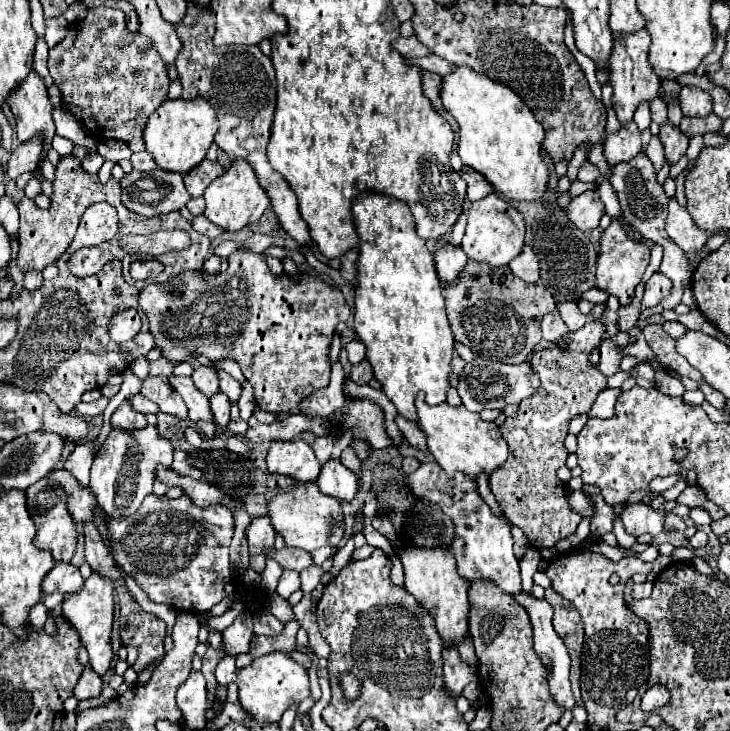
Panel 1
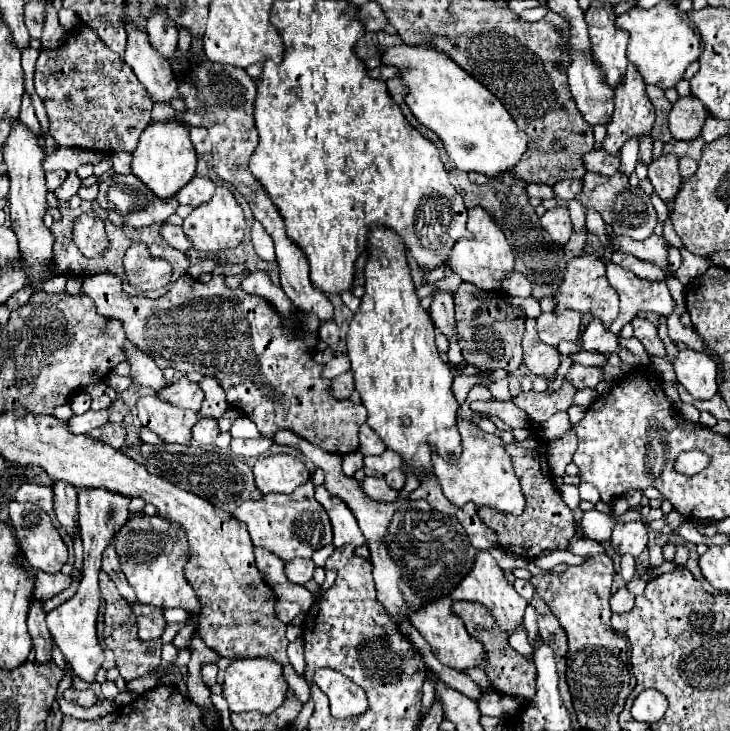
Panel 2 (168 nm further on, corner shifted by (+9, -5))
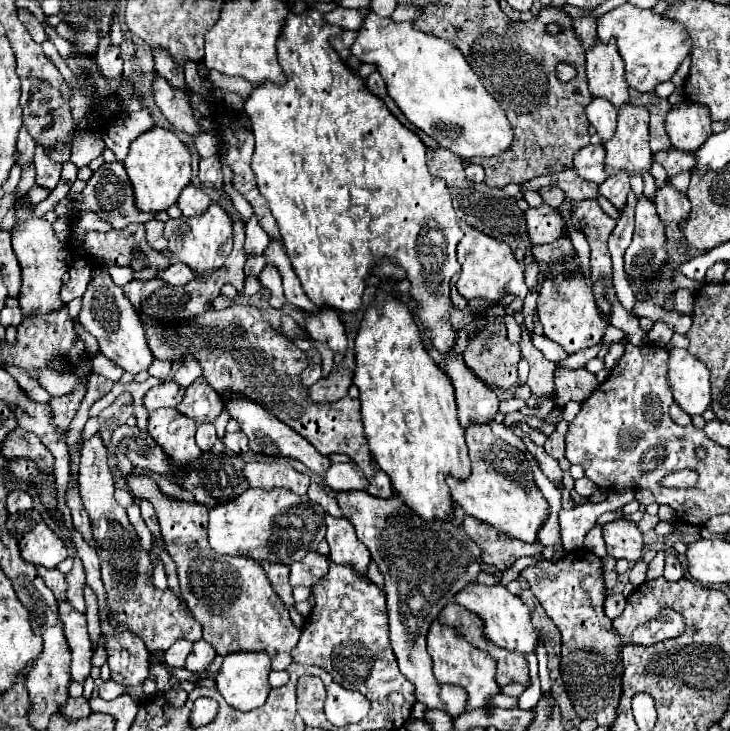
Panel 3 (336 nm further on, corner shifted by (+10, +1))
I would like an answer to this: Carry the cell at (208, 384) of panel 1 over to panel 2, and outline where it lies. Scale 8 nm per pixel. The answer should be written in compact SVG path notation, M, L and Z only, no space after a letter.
M186 376L174 380L172 384L168 384L164 390L156 392L156 396L172 406L178 408L190 408L194 412L198 412L198 408L202 406L202 390L198 388L198 384L190 382Z

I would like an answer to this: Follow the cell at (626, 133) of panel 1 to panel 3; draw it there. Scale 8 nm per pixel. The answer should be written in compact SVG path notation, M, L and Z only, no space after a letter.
M589 144L581 148L573 158L573 168L577 174L589 182L601 184L607 180L605 174L605 150L601 144Z

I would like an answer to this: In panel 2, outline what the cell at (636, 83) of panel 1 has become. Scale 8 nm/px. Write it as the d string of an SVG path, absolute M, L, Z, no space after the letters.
M628 68L622 84L616 88L616 108L612 122L608 124L608 134L602 142L602 150L618 156L624 142L630 138L640 140L650 134L654 124L654 106L646 100L646 84L638 80L634 68Z

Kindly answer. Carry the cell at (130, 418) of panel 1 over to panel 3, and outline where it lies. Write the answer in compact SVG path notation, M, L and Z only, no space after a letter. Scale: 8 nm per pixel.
M97 434L83 442L81 448L81 468L79 468L79 496L91 518L93 538L97 540L97 554L101 560L101 578L107 588L107 602L111 610L111 622L121 622L131 632L135 632L147 646L149 652L167 650L177 638L187 638L197 642L201 638L201 626L189 616L177 596L167 590L161 592L151 584L153 564L147 552L141 548L139 538L127 520L125 508L121 508L113 498L113 476L107 464L107 448Z

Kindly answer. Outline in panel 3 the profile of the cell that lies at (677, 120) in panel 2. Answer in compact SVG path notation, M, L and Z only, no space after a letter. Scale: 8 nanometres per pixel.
M689 100L679 102L669 110L665 118L665 130L675 148L695 152L711 136L709 110Z

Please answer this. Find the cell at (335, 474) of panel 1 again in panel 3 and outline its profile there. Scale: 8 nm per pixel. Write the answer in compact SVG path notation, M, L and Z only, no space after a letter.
M325 516L327 524L327 542L331 548L331 558L335 562L353 564L357 574L365 574L367 566L371 562L371 554L363 542L359 542L353 524L345 516Z

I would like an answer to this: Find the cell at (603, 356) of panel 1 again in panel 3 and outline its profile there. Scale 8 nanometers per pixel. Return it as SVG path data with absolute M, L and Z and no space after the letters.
M557 368L555 370L555 390L557 390L559 404L567 404L569 400L583 402L585 398L589 398L589 394L597 386L599 386L597 376L585 368L577 368L577 370Z

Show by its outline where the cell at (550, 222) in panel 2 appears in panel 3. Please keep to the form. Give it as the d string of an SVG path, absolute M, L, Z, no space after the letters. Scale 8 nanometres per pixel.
M545 204L529 208L525 212L525 220L533 244L549 244L565 234L565 220L557 208Z

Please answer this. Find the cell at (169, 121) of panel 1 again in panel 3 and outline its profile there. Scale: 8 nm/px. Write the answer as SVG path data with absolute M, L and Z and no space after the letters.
M151 128L131 142L131 150L125 158L125 170L135 190L135 202L139 210L161 212L177 202L181 190L191 182L191 152L171 130Z

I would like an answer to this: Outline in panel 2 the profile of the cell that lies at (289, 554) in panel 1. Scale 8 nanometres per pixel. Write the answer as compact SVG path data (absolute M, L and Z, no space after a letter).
M294 560L294 564L286 564L286 576L294 584L306 584L314 576L316 564L312 560Z

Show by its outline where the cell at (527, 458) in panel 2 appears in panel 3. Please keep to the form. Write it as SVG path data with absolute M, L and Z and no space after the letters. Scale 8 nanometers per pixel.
M467 516L463 520L463 528L481 546L483 564L493 564L501 570L509 568L509 564L513 564L521 556L537 556L543 550L543 544L539 540L529 544L517 538L505 538L505 534L497 534L493 526L485 526L473 516Z

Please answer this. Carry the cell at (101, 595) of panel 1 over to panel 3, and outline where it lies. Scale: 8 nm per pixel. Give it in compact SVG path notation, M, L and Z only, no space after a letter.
M67 600L59 602L59 616L63 622L63 632L67 644L71 648L71 678L75 682L83 682L91 670L93 658L93 642L87 632L87 618L85 614L73 610Z

